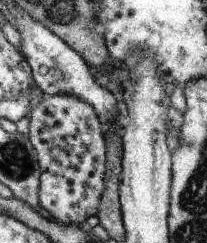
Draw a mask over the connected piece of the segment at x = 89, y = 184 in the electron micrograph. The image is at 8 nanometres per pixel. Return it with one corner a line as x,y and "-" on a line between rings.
46,96
36,101
36,107
28,115
29,139
35,147
42,168
39,202
43,210
61,224
85,225
86,219
99,213
100,195
104,191
104,171
107,171
106,141
95,109
76,96

